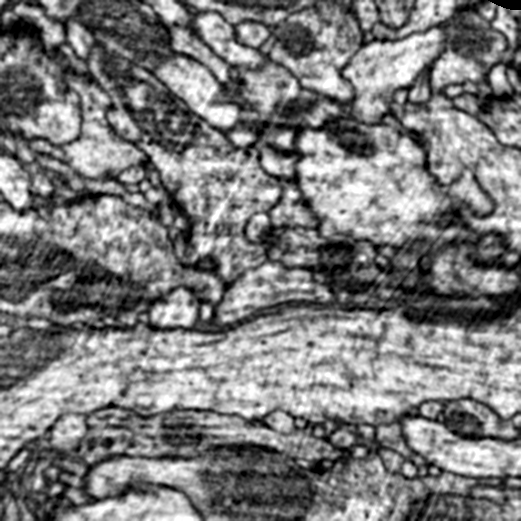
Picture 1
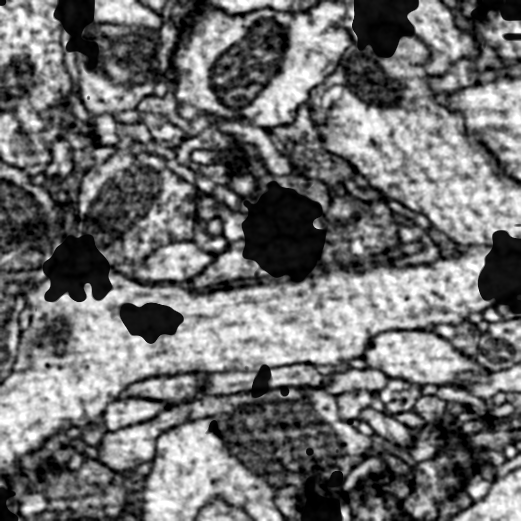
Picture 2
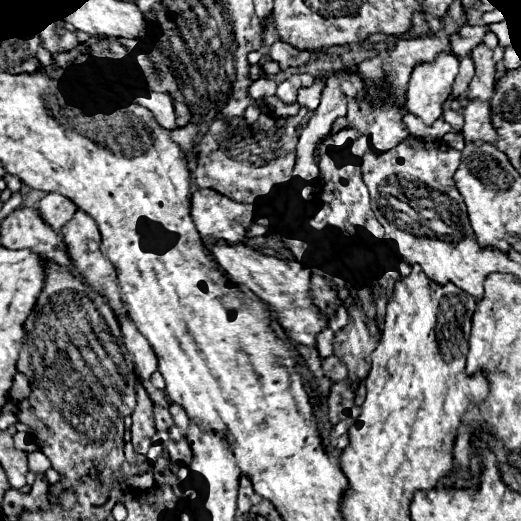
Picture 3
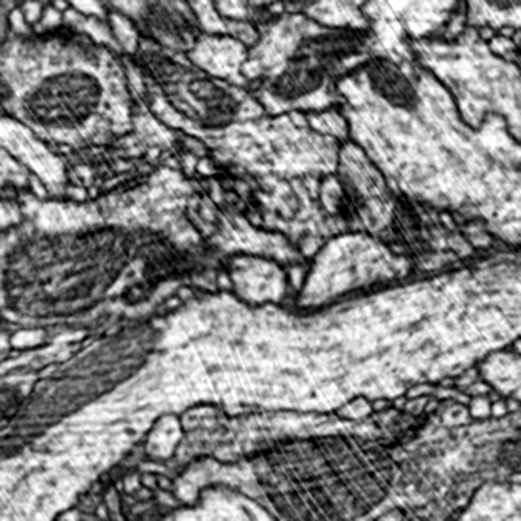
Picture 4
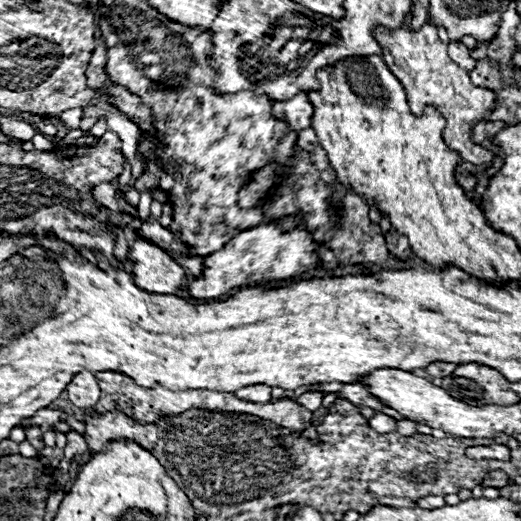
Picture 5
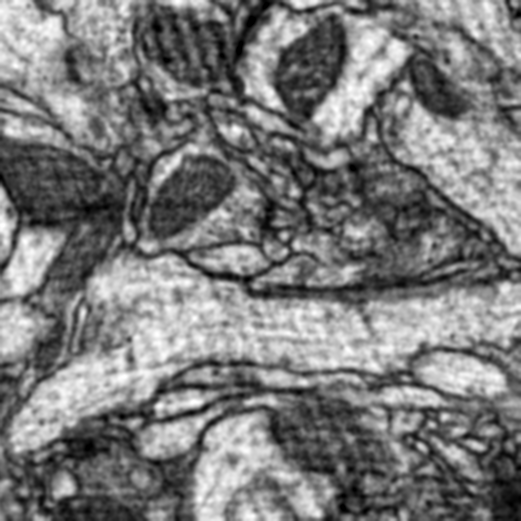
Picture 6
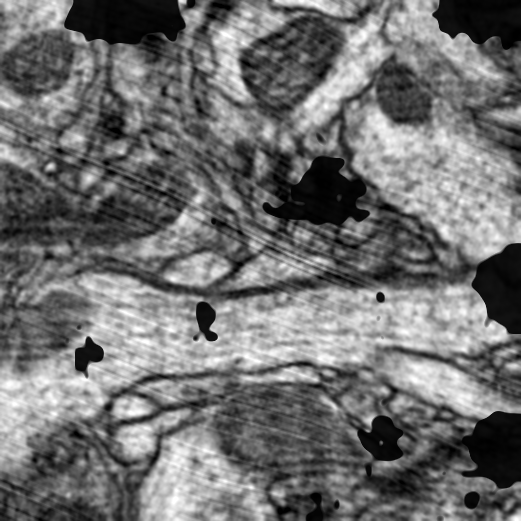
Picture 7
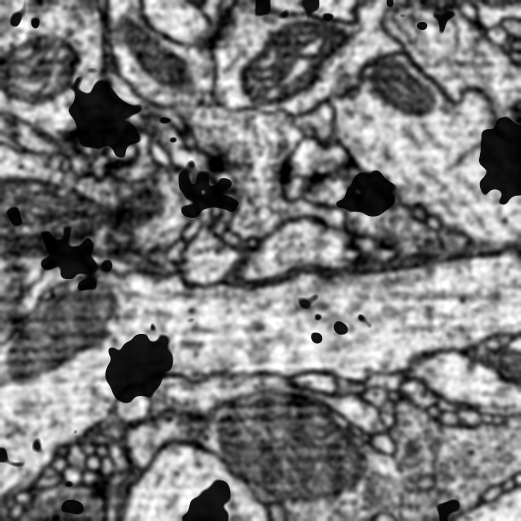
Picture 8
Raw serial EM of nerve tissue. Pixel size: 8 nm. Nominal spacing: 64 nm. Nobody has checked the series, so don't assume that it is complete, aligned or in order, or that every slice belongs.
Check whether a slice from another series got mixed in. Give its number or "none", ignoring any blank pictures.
none

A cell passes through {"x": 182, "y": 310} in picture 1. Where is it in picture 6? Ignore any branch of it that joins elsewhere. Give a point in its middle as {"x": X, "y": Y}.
{"x": 243, "y": 260}

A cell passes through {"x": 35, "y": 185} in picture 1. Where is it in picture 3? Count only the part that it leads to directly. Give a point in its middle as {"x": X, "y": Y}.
{"x": 263, "y": 0}

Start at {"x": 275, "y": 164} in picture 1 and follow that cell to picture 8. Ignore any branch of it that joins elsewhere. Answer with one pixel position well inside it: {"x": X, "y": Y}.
{"x": 319, "y": 125}

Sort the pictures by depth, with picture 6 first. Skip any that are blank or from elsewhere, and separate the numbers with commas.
6, 2, 7, 3, 8, 5, 4, 1

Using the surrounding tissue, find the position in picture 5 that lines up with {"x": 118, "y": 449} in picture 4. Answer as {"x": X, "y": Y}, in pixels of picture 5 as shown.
{"x": 42, "y": 395}

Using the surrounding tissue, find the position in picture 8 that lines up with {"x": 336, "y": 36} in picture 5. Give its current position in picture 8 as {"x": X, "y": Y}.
{"x": 351, "y": 40}

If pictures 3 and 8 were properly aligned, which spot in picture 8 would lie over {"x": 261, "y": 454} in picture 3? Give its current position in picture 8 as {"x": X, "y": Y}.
{"x": 445, "y": 324}

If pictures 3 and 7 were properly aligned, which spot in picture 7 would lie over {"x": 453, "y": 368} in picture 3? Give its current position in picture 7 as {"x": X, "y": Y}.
{"x": 435, "y": 110}

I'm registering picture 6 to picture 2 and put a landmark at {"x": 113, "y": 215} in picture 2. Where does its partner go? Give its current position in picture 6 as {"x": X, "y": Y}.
{"x": 182, "y": 203}

